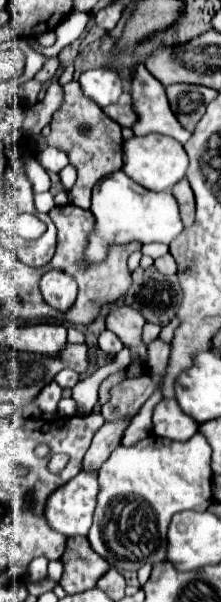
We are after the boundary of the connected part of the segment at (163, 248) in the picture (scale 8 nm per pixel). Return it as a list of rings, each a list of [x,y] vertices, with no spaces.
[[[153,242],[153,244],[145,244],[141,248],[141,252],[145,256],[151,256],[151,258],[159,258],[159,256],[165,256],[169,252],[169,246],[167,244],[159,244],[159,242]]]

